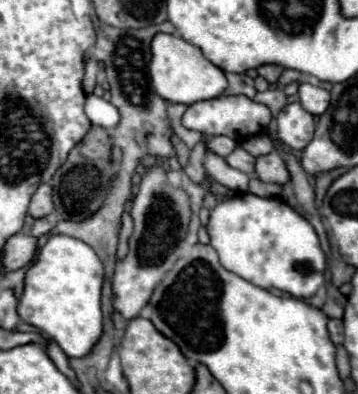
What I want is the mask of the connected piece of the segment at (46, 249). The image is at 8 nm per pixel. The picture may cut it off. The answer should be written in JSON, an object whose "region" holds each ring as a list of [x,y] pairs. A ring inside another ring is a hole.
{"region":[[[54,235],[38,251],[36,261],[26,273],[26,287],[18,303],[18,313],[56,341],[68,357],[84,357],[102,335],[102,281],[104,267],[90,245],[74,237]]]}

